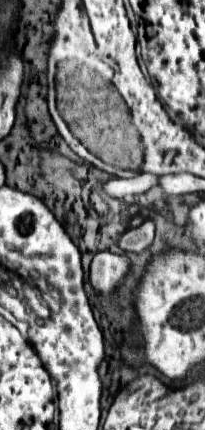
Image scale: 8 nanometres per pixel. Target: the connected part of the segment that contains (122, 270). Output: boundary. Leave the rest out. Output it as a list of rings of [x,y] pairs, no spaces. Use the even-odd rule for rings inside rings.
[[[98,251],[90,265],[90,281],[96,291],[112,293],[116,285],[124,279],[130,261],[122,255],[114,255],[110,251]]]

